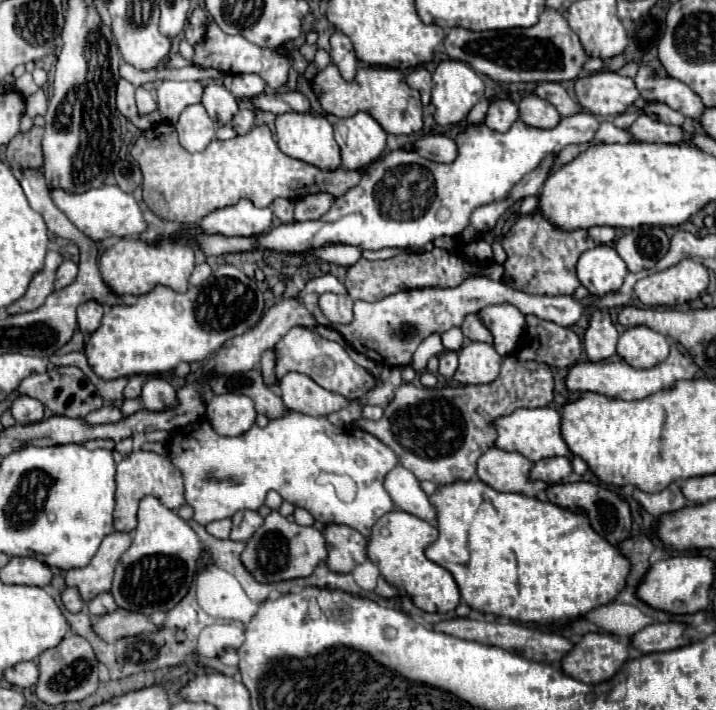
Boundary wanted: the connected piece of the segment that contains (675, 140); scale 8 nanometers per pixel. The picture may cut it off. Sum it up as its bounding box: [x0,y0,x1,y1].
[629,114,683,144]

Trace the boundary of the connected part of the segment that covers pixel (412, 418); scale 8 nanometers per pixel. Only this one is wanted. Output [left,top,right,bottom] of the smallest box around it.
[355,356,553,486]

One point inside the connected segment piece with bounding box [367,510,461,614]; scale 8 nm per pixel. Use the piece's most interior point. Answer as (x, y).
(397, 545)

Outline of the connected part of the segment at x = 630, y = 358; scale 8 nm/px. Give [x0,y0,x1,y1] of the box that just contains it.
[617,326,669,368]

